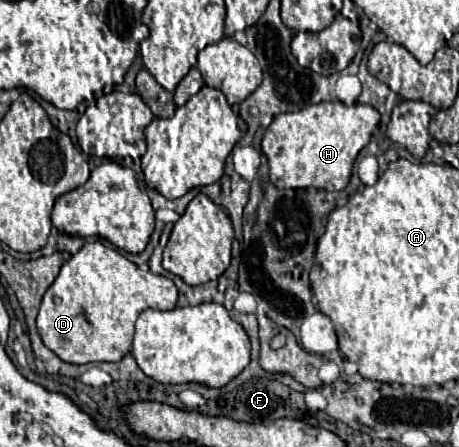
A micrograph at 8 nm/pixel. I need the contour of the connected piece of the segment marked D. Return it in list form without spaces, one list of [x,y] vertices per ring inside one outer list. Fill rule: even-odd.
[[[91,241],[83,245],[69,261],[63,263],[57,279],[51,283],[47,293],[43,295],[39,315],[37,315],[37,331],[43,343],[65,363],[95,363],[95,361],[119,361],[123,355],[131,351],[135,321],[145,309],[175,309],[177,305],[177,287],[171,279],[163,275],[155,275],[151,271],[139,269],[127,257],[123,257],[117,249],[103,245],[101,241]]]

